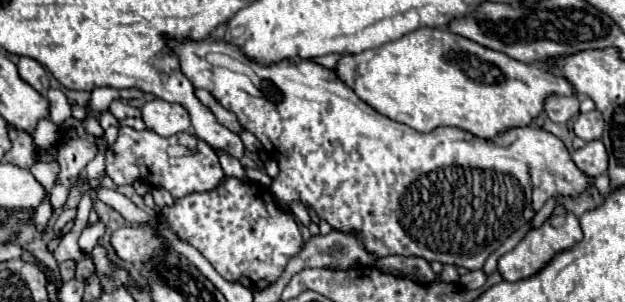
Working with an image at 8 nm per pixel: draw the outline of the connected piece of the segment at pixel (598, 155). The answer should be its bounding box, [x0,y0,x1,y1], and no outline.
[572,140,608,178]

